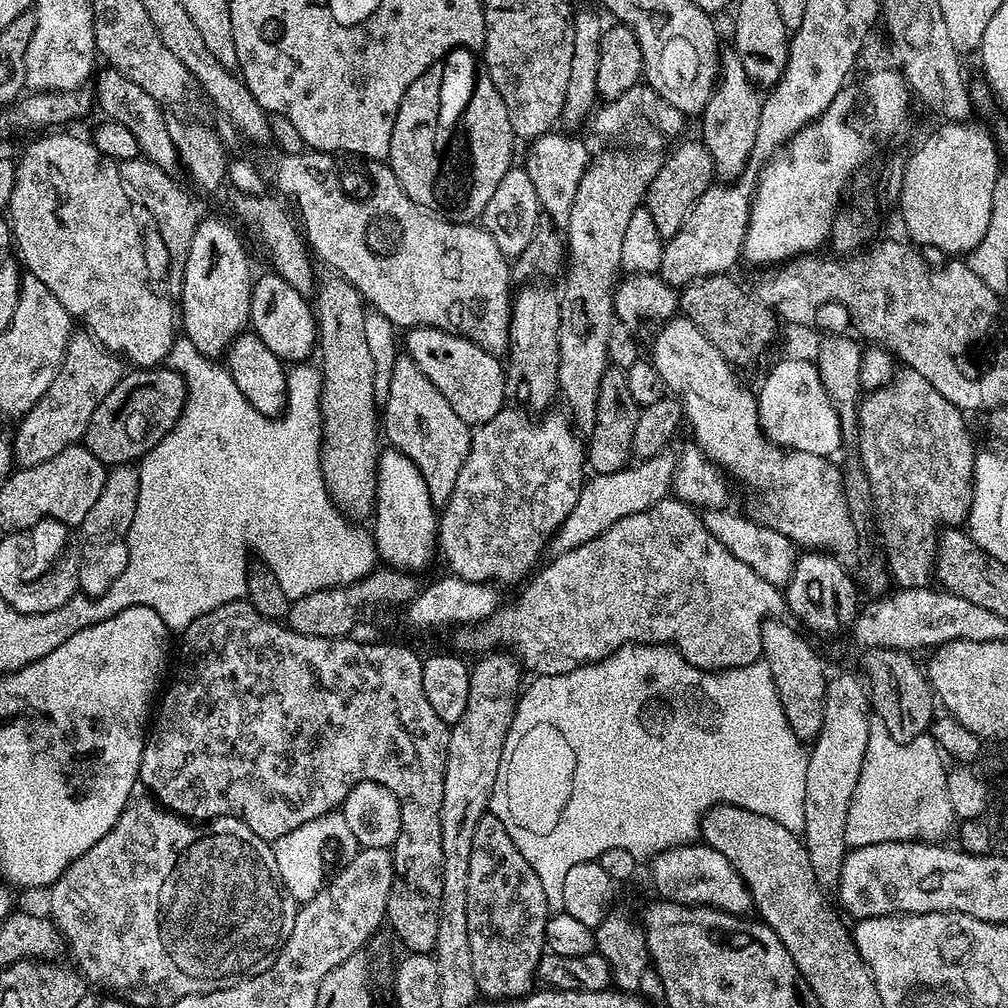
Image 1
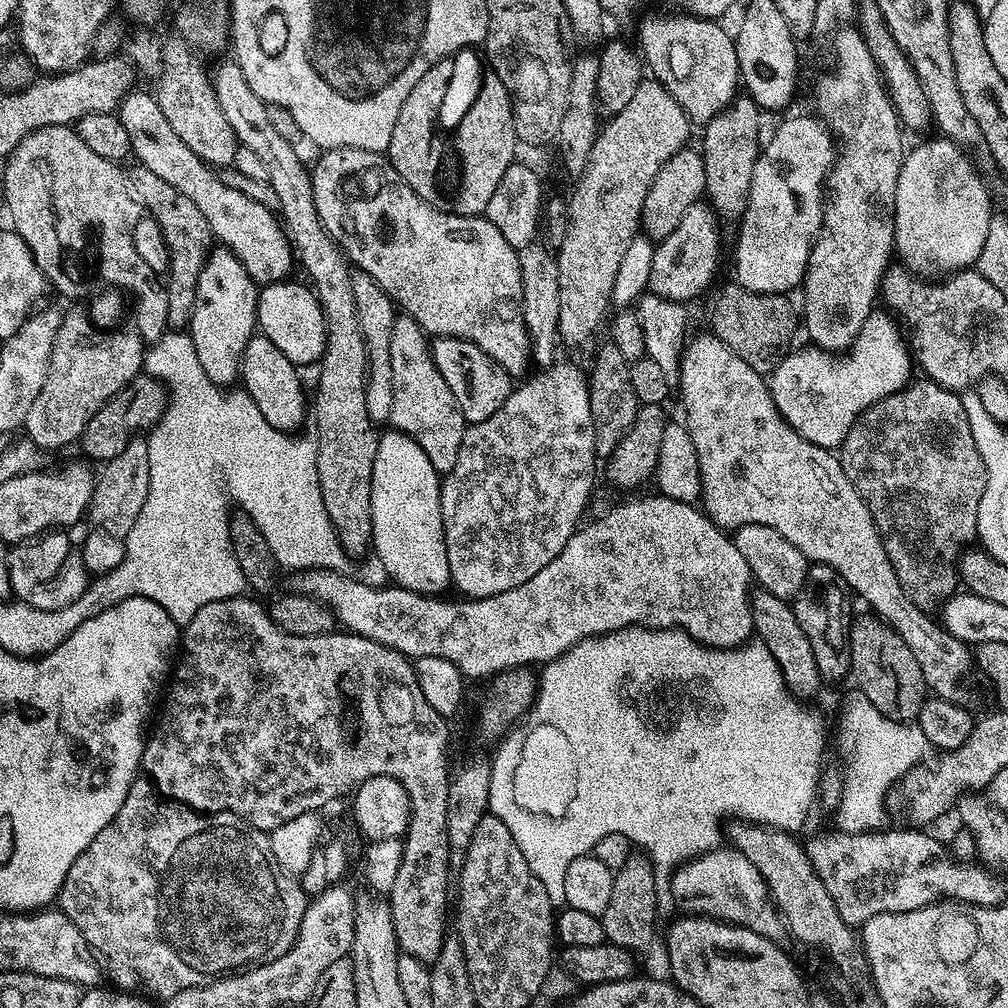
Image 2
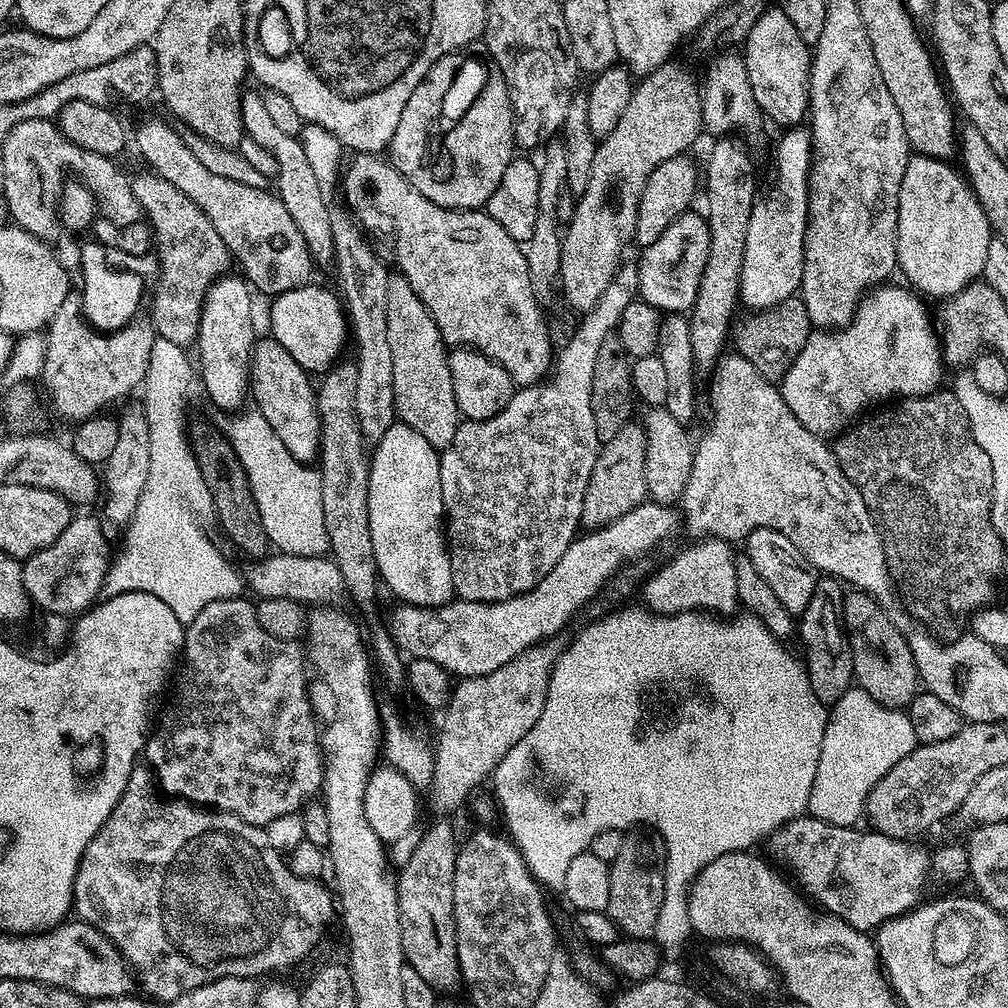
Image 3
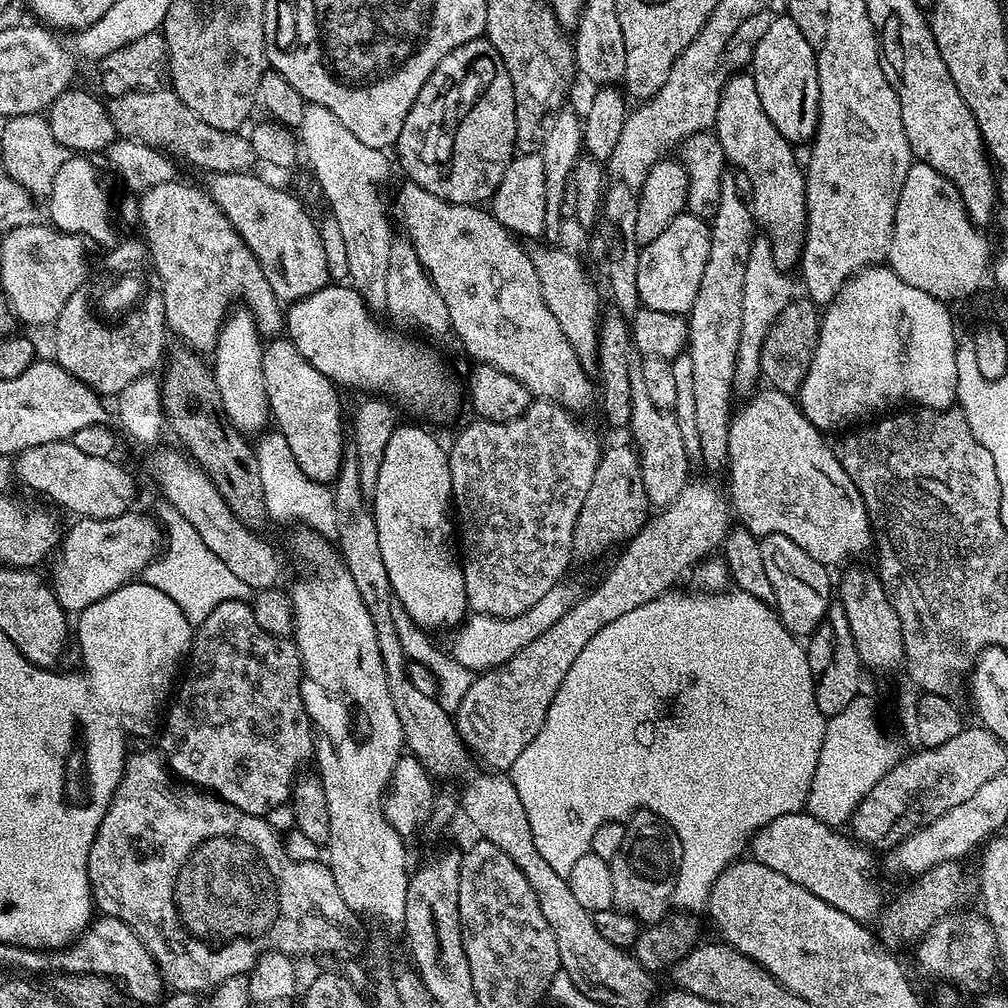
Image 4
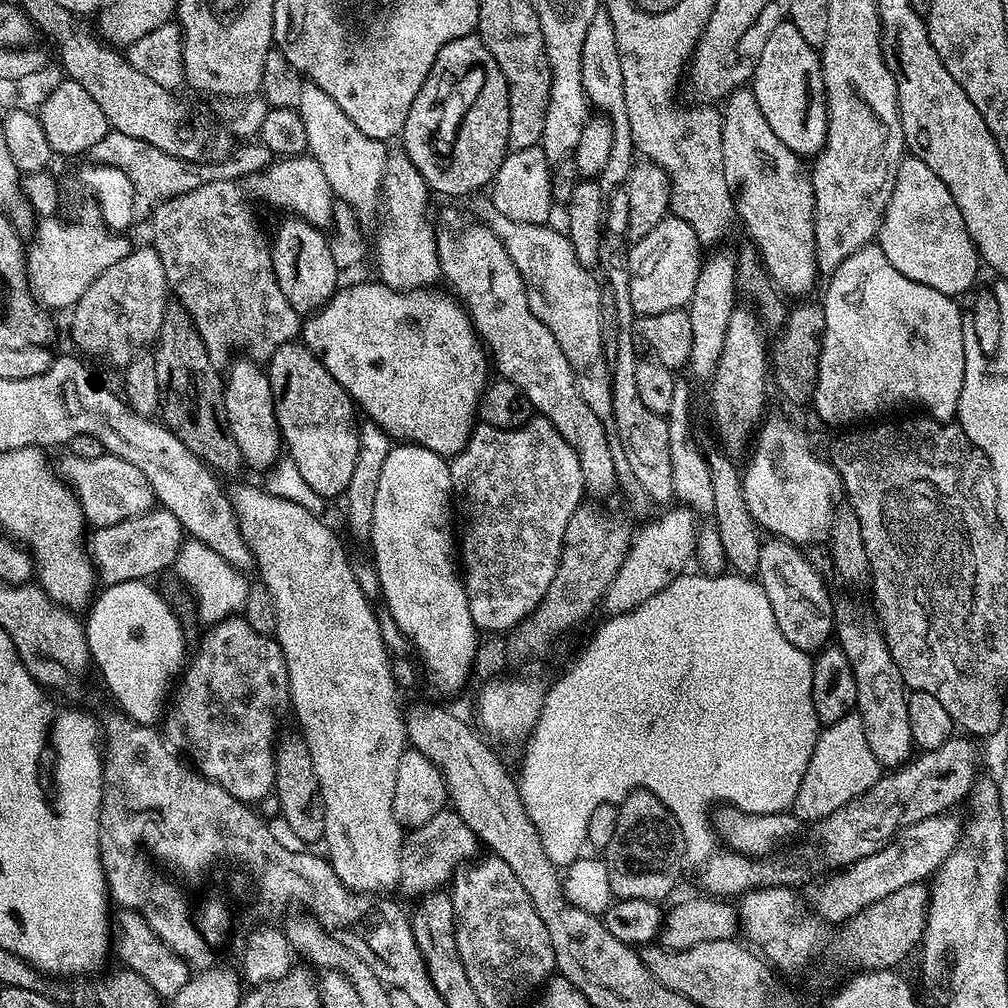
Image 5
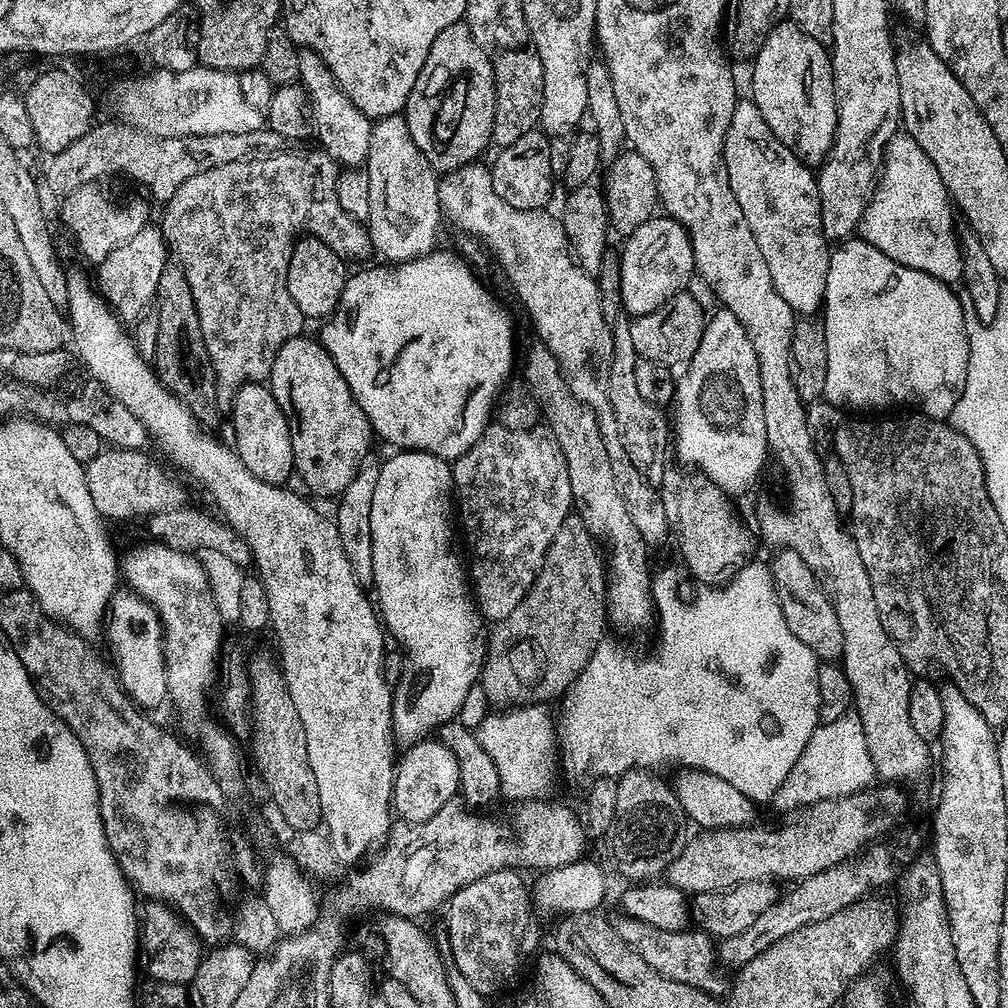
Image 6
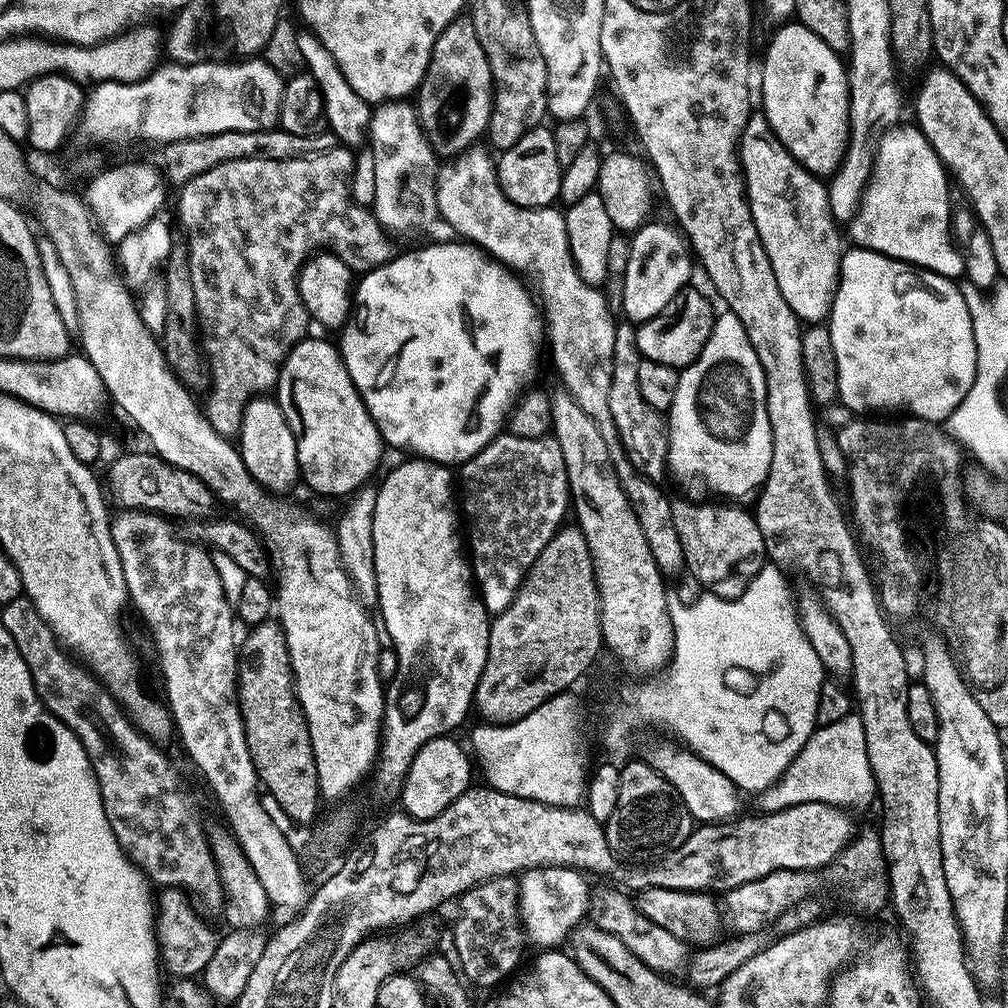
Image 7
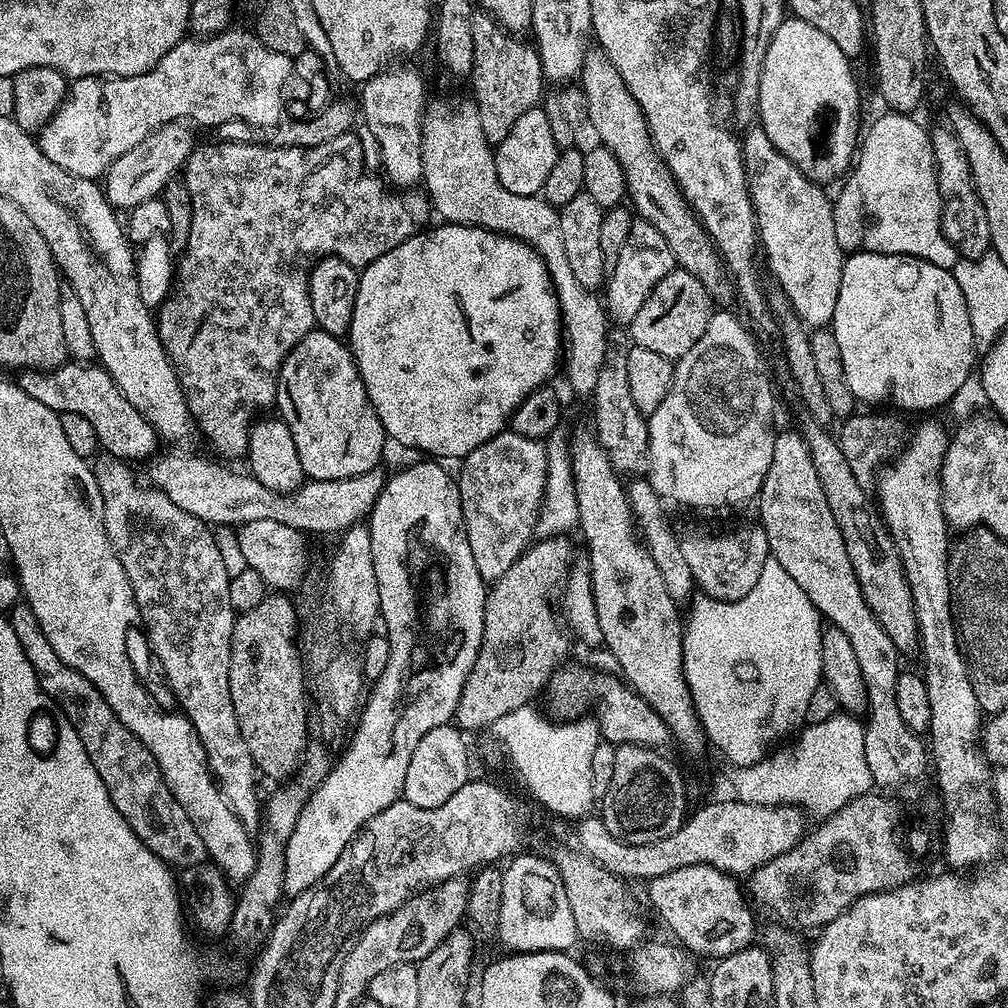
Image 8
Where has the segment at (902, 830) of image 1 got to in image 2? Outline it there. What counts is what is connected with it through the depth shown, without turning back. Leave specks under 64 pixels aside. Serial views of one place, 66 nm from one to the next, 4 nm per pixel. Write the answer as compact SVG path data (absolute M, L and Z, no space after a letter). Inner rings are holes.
M858 690L845 702L840 720L852 728L852 757L848 760L848 769L842 772L840 798L834 808L835 825L842 832L875 832L885 827L889 790L925 759L924 751L929 751L930 745L919 724L886 718L882 710Z

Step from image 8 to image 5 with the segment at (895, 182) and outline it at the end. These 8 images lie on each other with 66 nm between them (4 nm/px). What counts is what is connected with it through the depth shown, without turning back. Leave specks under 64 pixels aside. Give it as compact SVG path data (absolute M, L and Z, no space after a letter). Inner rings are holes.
M911 154L905 155L900 164L894 194L880 223L878 243L898 274L906 274L906 278L953 298L970 291L982 269L981 258L966 230L966 222L962 222L954 194L946 190L946 182L926 162Z

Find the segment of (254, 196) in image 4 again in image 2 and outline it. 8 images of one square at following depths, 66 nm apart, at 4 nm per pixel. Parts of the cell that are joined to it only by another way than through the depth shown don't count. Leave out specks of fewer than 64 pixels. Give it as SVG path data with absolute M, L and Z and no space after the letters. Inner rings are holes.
M151 91L126 93L120 101L118 115L122 126L126 126L126 134L130 134L135 163L146 166L150 174L158 174L162 182L174 186L178 194L186 194L186 198L198 206L202 218L206 218L209 233L215 239L217 236L220 239L217 241L236 255L253 282L258 286L279 284L291 277L288 275L292 272L292 264L294 268L294 249L277 213L239 190L224 186L219 175L201 162L194 150L178 138L178 134L174 134L166 114L162 114L162 106L158 106Z

